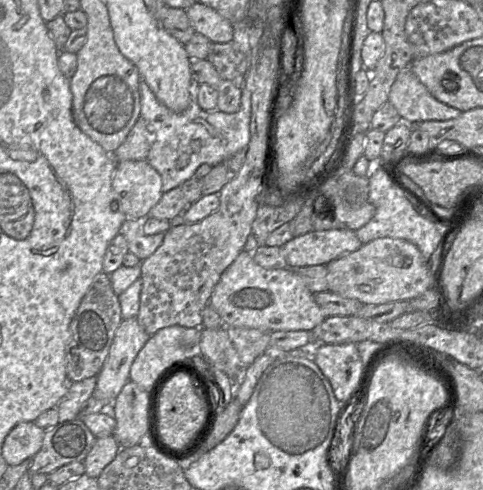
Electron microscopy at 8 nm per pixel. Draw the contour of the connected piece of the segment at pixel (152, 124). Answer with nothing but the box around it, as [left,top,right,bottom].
[140,16,264,193]

